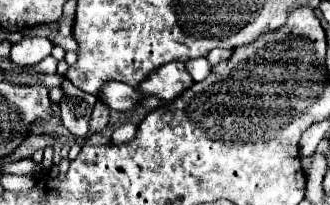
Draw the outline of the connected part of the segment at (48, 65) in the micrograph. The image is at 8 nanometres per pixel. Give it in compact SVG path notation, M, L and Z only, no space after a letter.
M47 56L45 60L41 60L39 64L35 66L25 66L23 68L25 72L31 72L31 74L55 74L57 72L57 60L53 56Z

